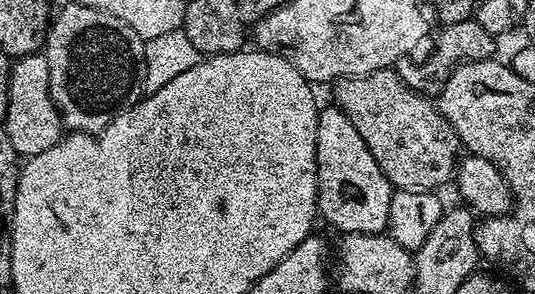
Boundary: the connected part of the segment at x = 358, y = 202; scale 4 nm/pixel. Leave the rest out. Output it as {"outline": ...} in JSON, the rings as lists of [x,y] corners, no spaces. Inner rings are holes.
{"outline":[[[336,105],[322,106],[317,112],[317,209],[341,233],[375,235],[389,226],[391,197],[394,186],[387,181],[383,169],[375,161],[367,141],[359,137],[359,129],[349,115]]]}

